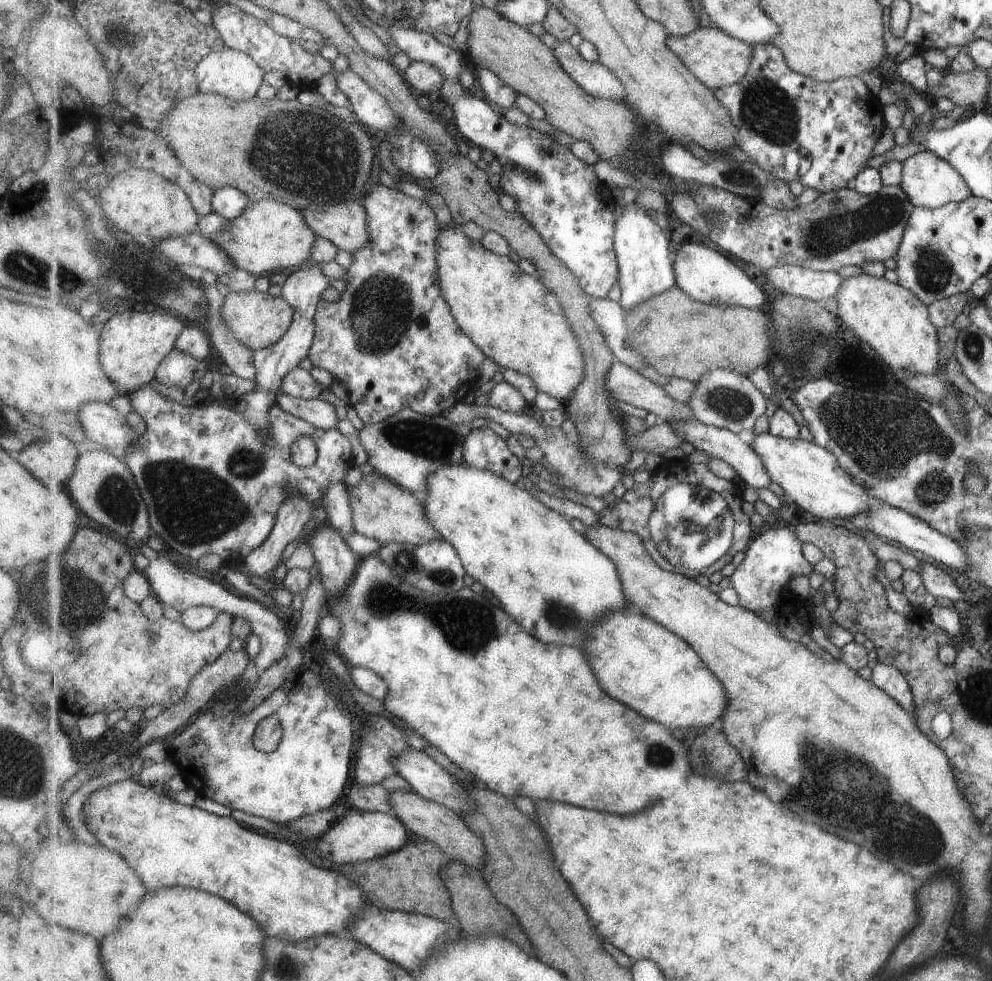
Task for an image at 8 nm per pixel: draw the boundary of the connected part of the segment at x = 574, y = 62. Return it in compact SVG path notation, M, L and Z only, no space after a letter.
M560 41L553 49L564 69L586 90L597 98L626 102L625 85L609 67L588 61L569 41Z

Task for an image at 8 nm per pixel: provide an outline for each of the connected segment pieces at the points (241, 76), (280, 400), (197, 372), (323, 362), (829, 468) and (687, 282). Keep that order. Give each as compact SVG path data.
M227 46L223 50L209 53L196 68L200 92L220 94L236 101L248 101L255 98L257 90L263 84L265 73L248 54Z
M282 392L276 398L276 404L285 412L323 430L336 429L339 424L337 408L322 399L304 399Z
M173 349L164 358L156 372L156 382L177 388L187 388L193 380L201 380L207 374L207 364L204 360L197 360L189 353Z
M377 183L365 196L363 204L368 214L368 231L370 239L351 254L352 264L346 272L346 290L341 293L340 299L336 302L320 300L316 312L316 335L310 348L308 358L311 365L326 369L334 380L339 380L347 385L350 392L350 405L354 408L364 425L372 425L394 414L400 413L405 408L405 402L415 412L428 417L441 416L453 405L469 401L481 376L481 366L485 362L486 354L473 342L469 335L460 327L460 324L453 316L449 303L442 294L441 279L436 257L437 237L441 226L432 206L421 199L409 196L401 190L387 188Z
M770 432L747 436L753 450L765 463L769 474L785 492L789 500L803 508L810 517L852 518L865 512L869 507L881 502L871 497L868 491L853 482L853 477L844 467L834 452L819 446L814 441L787 439L775 436Z
M685 242L676 248L674 252L676 267L676 284L677 286L687 293L692 299L699 302L709 303L712 305L721 306L740 306L750 309L765 309L768 308L768 302L771 298L768 298L765 302L765 292L761 290L760 286L755 284L755 280L751 280L731 258L727 258L726 254L721 254L719 250L713 250L713 248L707 248L703 244Z

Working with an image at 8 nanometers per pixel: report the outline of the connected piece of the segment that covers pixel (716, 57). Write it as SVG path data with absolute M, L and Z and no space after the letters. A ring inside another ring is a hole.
M700 26L685 36L669 35L667 46L679 55L679 58L714 91L742 81L749 70L753 58L753 47L742 40L732 37L729 33L715 27Z

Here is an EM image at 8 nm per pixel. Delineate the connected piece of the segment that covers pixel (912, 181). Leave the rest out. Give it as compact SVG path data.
M920 151L901 161L901 178L899 188L907 195L914 207L936 209L950 202L961 202L971 195L967 183L961 175L945 159L931 151Z

